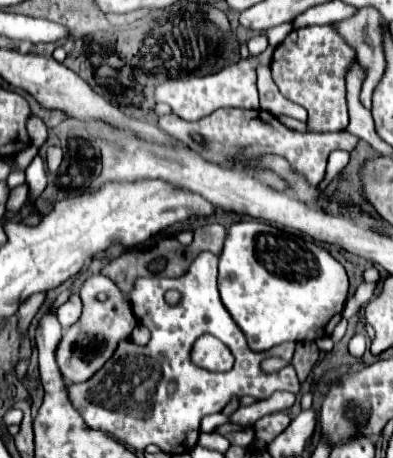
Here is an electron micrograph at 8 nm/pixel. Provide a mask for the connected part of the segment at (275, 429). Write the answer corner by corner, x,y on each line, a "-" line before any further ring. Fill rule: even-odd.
275,412
269,416
263,416
261,420
255,422
255,438
263,440
263,442
273,442
273,438
277,438
287,426
289,426
289,416
285,412

